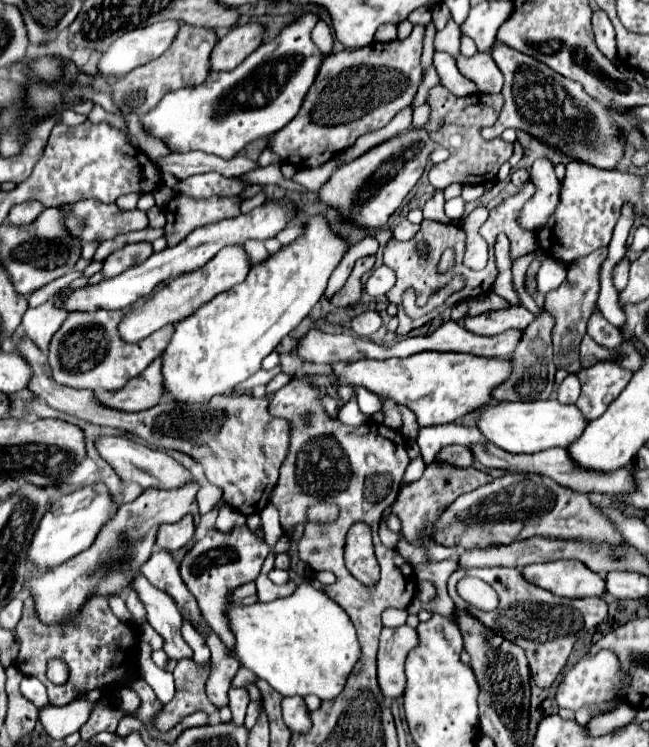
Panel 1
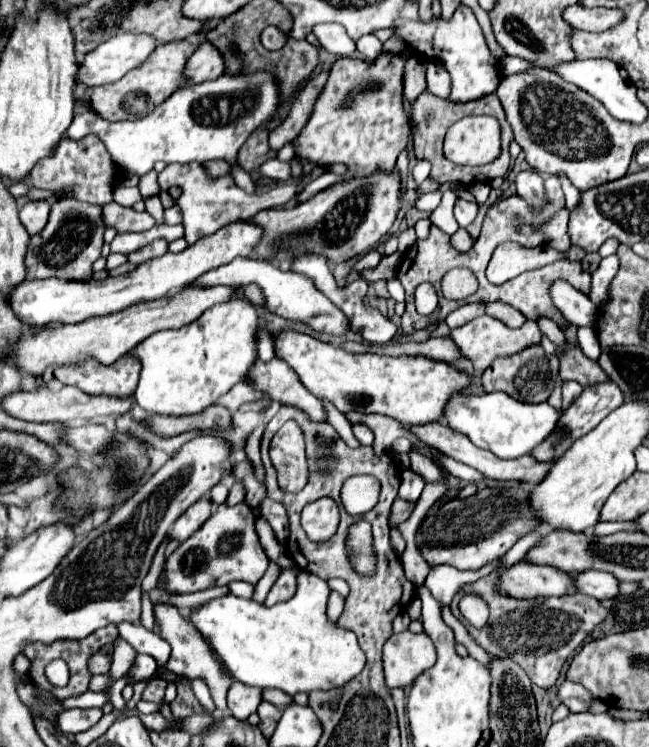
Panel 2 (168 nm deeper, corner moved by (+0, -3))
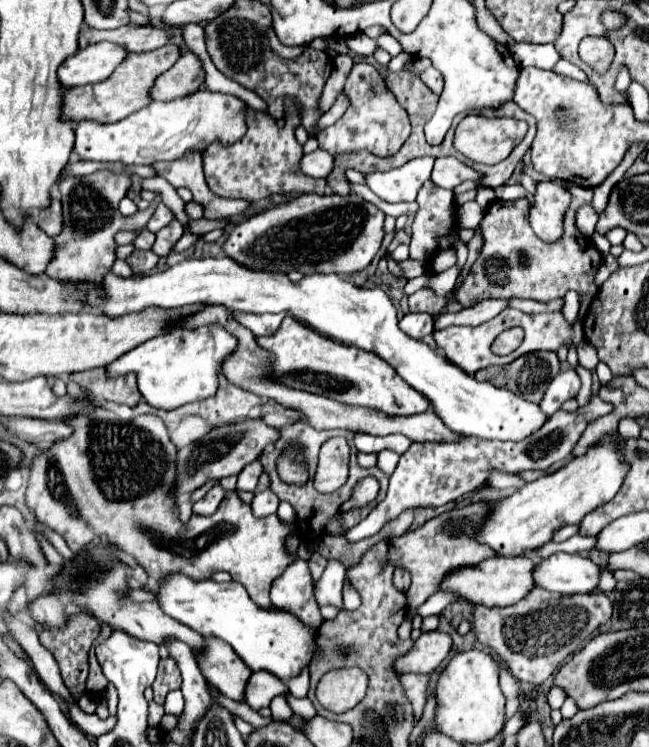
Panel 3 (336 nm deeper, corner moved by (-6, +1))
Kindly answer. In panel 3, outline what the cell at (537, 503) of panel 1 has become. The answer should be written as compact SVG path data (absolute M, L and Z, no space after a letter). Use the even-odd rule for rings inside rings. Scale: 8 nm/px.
M490 503L450 509L430 519L416 531L406 531L404 535L390 541L386 563L392 567L406 569L412 577L412 585L408 589L408 607L420 607L430 595L434 595L446 573L464 565L478 565L480 561L494 557L494 551L488 545L478 545L474 541L488 509L490 509Z

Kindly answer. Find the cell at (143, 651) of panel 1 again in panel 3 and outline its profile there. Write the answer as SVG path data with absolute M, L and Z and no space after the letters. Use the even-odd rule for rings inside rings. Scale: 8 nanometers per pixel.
M172 691L172 693L168 693L166 703L164 703L164 711L170 713L170 715L178 715L178 713L182 713L182 707L184 707L182 693L180 693L180 691Z

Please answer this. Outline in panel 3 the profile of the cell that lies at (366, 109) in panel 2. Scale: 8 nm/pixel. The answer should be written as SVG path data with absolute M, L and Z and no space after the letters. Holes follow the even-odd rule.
M356 63L346 79L344 91L350 97L350 107L342 119L318 133L320 149L332 155L360 149L366 149L378 157L394 155L410 137L410 119L408 113L398 105L396 97L386 89L380 73L368 63Z

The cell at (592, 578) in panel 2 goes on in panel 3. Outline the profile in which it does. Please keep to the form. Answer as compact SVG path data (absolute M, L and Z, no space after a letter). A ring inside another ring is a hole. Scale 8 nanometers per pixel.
M554 553L534 565L534 585L560 595L590 593L598 585L600 567L582 555Z

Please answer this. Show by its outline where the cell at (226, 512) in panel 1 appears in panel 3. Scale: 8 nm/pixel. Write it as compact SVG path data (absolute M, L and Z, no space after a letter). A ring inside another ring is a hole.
M254 461L250 465L246 465L246 469L238 475L238 487L240 491L254 491L258 485L258 479L262 475L262 465L260 461Z

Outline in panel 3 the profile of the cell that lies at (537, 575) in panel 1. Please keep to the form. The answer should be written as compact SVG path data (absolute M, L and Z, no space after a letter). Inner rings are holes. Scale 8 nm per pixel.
M490 557L472 567L460 567L450 571L438 589L450 591L458 595L458 601L466 601L470 605L486 605L486 607L506 607L518 603L530 589L534 589L532 579L534 563L528 557Z

